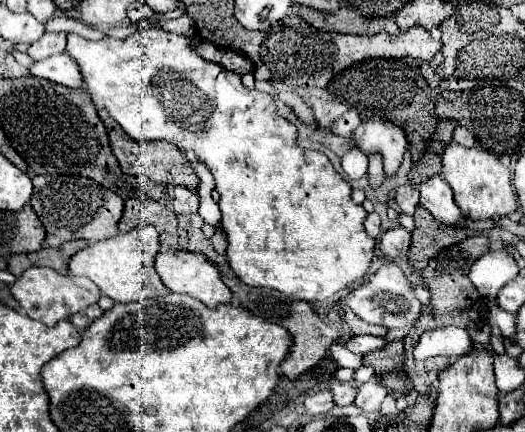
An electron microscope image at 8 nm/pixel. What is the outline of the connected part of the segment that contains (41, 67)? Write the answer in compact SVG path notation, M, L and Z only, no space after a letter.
M67 53L37 61L31 65L29 71L35 77L49 79L49 81L55 81L55 83L71 87L71 89L85 89L83 77L79 73L79 65L75 65L75 59L67 57Z

